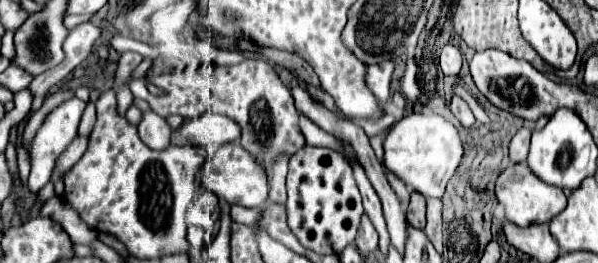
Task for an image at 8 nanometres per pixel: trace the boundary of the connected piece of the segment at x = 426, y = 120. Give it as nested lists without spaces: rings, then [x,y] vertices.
[[[421,113],[407,115],[401,121],[397,121],[387,131],[387,135],[383,139],[383,165],[385,165],[385,169],[395,173],[407,187],[411,187],[413,191],[417,191],[421,195],[423,195],[423,191],[431,191],[435,187],[437,187],[437,191],[445,193],[445,185],[451,179],[451,175],[457,171],[461,157],[463,157],[463,143],[459,139],[457,129],[439,115],[421,115]]]

